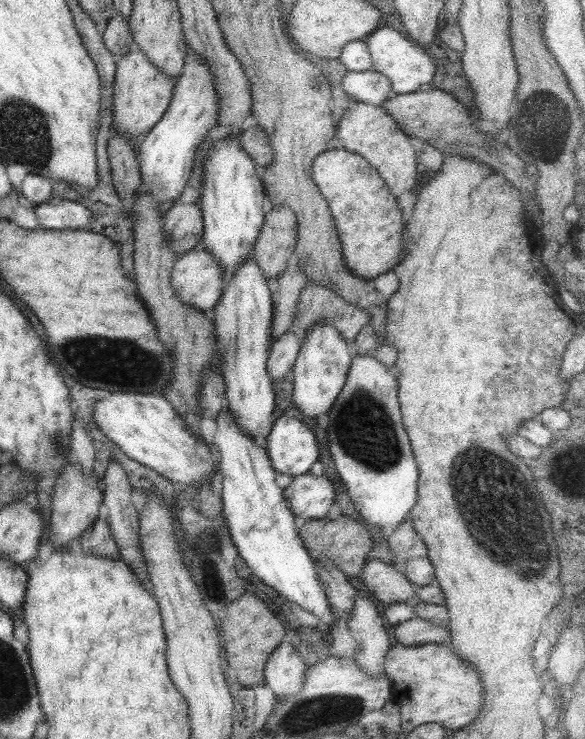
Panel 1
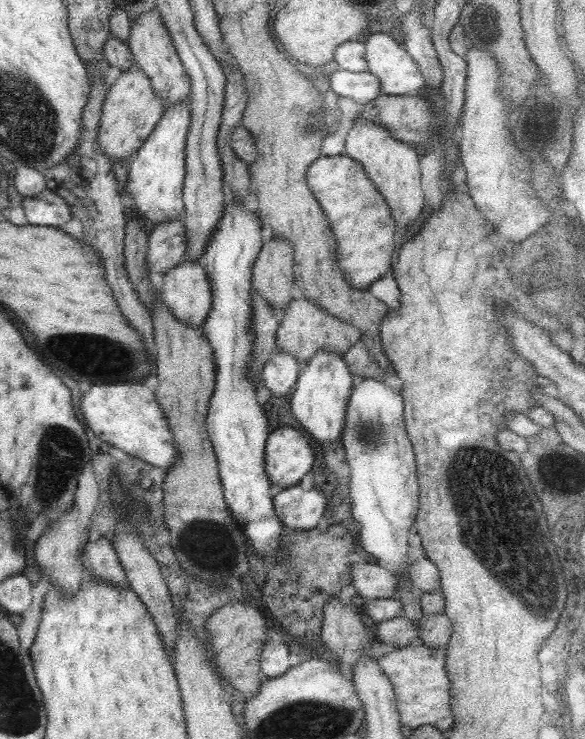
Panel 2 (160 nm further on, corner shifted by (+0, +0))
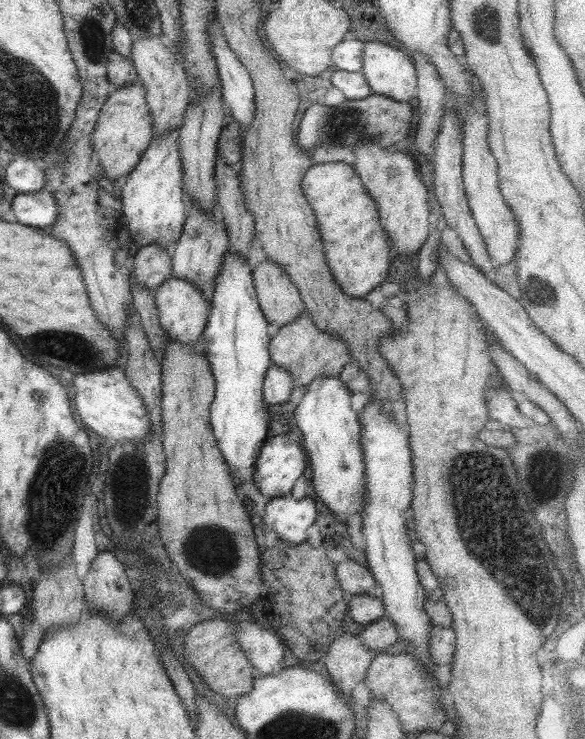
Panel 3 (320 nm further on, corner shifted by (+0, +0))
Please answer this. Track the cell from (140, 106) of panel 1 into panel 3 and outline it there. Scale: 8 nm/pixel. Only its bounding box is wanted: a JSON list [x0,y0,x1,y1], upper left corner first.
[90,81,152,182]

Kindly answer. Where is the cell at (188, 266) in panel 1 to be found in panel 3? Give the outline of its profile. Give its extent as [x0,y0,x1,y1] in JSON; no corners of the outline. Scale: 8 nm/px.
[152,277,209,345]

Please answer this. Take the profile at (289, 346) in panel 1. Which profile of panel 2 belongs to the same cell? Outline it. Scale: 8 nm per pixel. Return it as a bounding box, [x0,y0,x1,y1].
[260,352,298,398]

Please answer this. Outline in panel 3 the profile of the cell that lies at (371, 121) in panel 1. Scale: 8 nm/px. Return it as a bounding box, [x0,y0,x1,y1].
[352,140,431,261]

